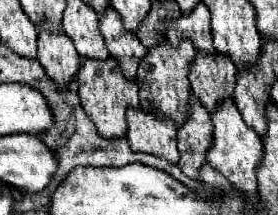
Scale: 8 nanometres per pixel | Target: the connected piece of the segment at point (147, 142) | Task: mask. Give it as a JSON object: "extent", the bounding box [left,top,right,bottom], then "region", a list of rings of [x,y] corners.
{"extent":[127,107,179,163],"region":[[[141,107],[127,109],[127,141],[133,151],[151,153],[171,163],[179,161],[177,125]]]}

